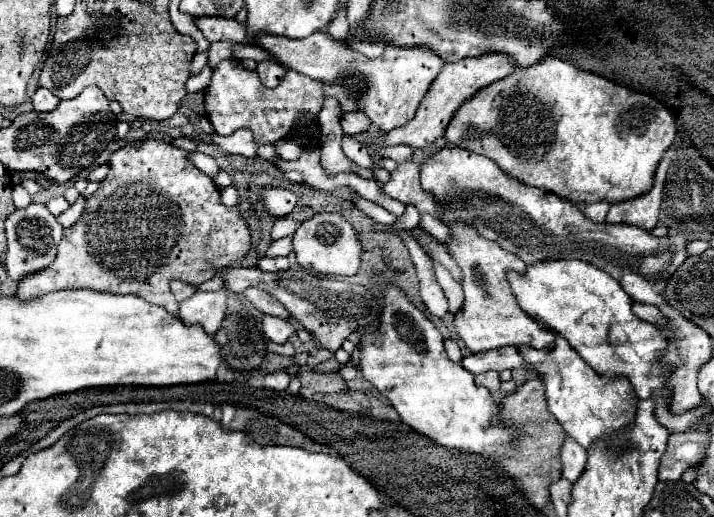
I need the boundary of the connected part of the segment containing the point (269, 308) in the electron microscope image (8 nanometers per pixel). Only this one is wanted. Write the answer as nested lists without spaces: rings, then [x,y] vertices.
[[[251,287],[251,289],[243,291],[243,295],[245,295],[245,299],[251,301],[251,305],[253,305],[255,309],[259,309],[263,315],[273,315],[273,317],[281,317],[281,319],[289,319],[289,317],[291,317],[289,311],[287,311],[277,299],[273,299],[271,295],[267,295],[265,291],[259,291],[259,289]]]

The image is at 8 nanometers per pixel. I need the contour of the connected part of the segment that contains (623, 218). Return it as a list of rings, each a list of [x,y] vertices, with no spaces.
[[[673,145],[661,159],[657,173],[655,173],[655,185],[649,193],[623,201],[623,203],[613,203],[605,223],[627,223],[627,225],[635,225],[641,227],[645,231],[651,231],[657,225],[657,215],[659,215],[659,203],[661,203],[661,189],[663,189],[663,181],[669,169],[669,161],[675,157],[677,147]]]

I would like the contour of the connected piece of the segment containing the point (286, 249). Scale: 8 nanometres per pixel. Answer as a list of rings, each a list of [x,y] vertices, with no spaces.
[[[283,237],[283,239],[275,241],[275,245],[269,247],[269,257],[287,257],[291,251],[293,251],[291,237]]]

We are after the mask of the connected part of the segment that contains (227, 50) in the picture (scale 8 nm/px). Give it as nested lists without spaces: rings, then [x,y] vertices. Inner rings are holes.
[[[213,43],[209,51],[209,63],[215,67],[223,59],[231,59],[231,45],[233,43]]]

